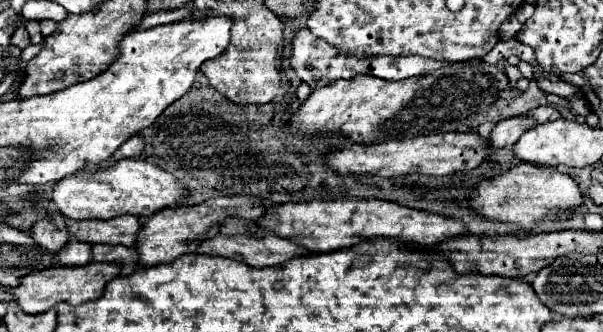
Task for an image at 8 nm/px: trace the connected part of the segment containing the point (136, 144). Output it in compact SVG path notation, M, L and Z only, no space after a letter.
M132 136L130 140L126 140L118 148L118 156L120 158L134 158L134 156L140 156L142 150L144 150L144 140L140 136Z

